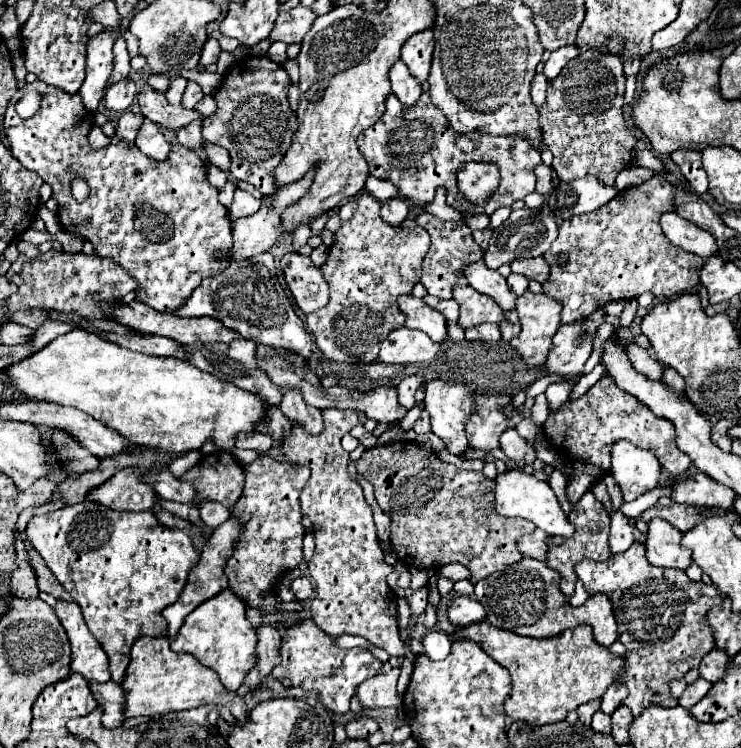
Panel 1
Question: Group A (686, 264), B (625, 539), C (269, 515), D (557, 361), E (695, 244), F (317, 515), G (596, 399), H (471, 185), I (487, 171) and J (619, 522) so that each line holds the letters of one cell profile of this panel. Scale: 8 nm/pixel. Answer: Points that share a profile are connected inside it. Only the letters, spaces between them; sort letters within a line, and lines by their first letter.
A
B J
C
D
E
F
G
H I

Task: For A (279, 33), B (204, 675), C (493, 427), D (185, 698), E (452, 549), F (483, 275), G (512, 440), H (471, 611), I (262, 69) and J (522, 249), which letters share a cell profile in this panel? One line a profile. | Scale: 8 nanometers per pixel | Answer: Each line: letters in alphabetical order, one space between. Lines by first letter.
A
B D
C
E
F
G
H
I
J

